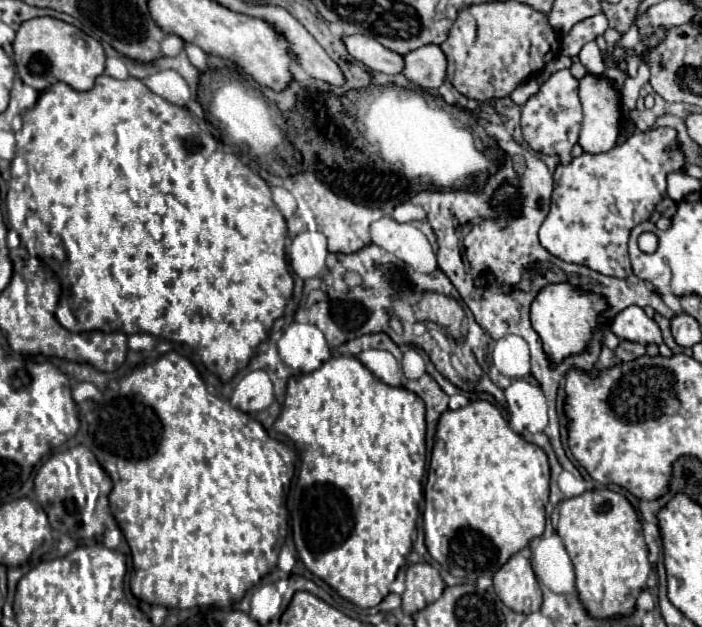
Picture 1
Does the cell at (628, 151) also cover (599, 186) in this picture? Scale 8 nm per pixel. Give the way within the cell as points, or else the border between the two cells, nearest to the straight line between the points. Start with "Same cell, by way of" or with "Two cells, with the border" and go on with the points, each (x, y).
Same cell, by way of (602, 186)

